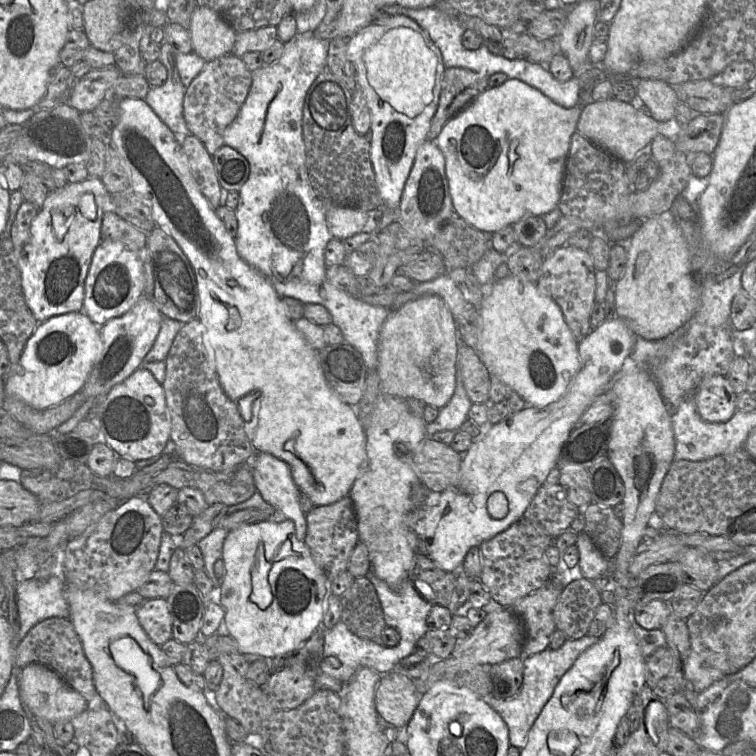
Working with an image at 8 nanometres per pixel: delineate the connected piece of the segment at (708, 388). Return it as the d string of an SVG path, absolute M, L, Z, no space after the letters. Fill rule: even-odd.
M713 374L705 377L695 392L696 408L702 419L721 423L736 412L737 394L726 376Z

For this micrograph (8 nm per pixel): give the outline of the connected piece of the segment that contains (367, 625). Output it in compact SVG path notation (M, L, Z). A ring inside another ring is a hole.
M355 577L340 600L340 621L356 636L381 644L381 633L387 625L377 592L369 577Z

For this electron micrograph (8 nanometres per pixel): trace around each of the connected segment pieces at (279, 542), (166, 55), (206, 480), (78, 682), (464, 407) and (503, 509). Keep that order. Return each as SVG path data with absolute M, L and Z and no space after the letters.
M274 511L272 519L244 524L228 531L223 543L222 558L226 570L219 591L219 603L224 609L223 625L244 654L264 657L284 655L299 647L321 627L329 596L329 583L313 559L310 549L297 538L291 520Z
M169 43L160 44L159 61L167 71L167 79L161 86L150 86L144 100L174 134L189 135L183 111L186 88L183 86L175 62L175 52Z
M174 459L161 473L153 477L153 486L168 485L181 489L191 487L202 492L208 505L223 503L226 506L241 503L249 499L256 486L250 462L242 463L230 470L216 472L186 463L182 459Z
M49 618L35 625L28 632L15 649L15 666L21 670L28 664L43 664L50 667L84 697L88 707L100 705L91 664L84 654L82 643L69 619Z
M456 370L456 382L453 395L445 406L439 409L436 419L425 426L426 434L431 436L439 431L458 431L461 424L468 418L472 402L463 386L460 371Z
M620 318L604 320L596 329L590 330L579 343L580 368L562 397L543 408L526 406L520 412L494 424L482 440L473 443L463 454L456 483L442 493L431 496L423 518L413 527L418 539L426 541L429 557L441 569L459 572L472 547L480 547L483 542L492 539L523 518L525 509L556 467L560 450L583 412L597 395L608 389L624 366L632 365L633 361L628 357L633 350L635 339L636 335Z

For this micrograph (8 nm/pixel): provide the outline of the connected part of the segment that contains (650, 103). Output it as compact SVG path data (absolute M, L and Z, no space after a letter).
M640 80L636 93L651 112L651 117L661 123L675 118L675 106L679 102L672 85L662 80Z

